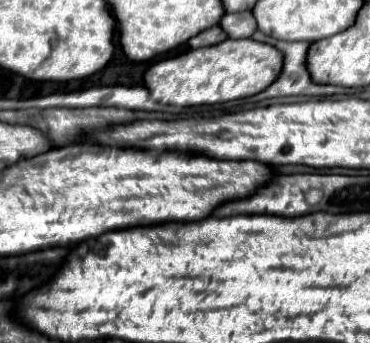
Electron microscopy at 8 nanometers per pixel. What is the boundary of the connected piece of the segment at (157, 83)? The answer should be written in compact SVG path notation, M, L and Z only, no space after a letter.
M226 39L214 47L190 49L182 55L162 59L154 63L146 75L146 87L160 103L194 107L194 105L216 105L234 99L244 99L270 87L282 71L282 51L270 43L254 39Z

